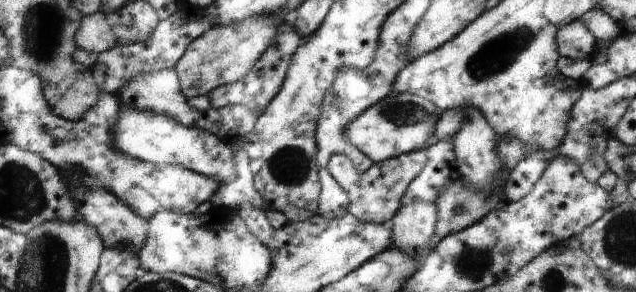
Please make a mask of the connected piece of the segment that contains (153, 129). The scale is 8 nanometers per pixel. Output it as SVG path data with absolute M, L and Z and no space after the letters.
M121 104L121 120L117 120L117 150L131 156L133 160L151 164L179 165L193 172L201 172L205 176L217 176L217 180L221 182L229 182L233 178L233 144L225 146L215 134L179 126L179 122L165 118L165 114L141 110L129 104L127 110L125 104Z

